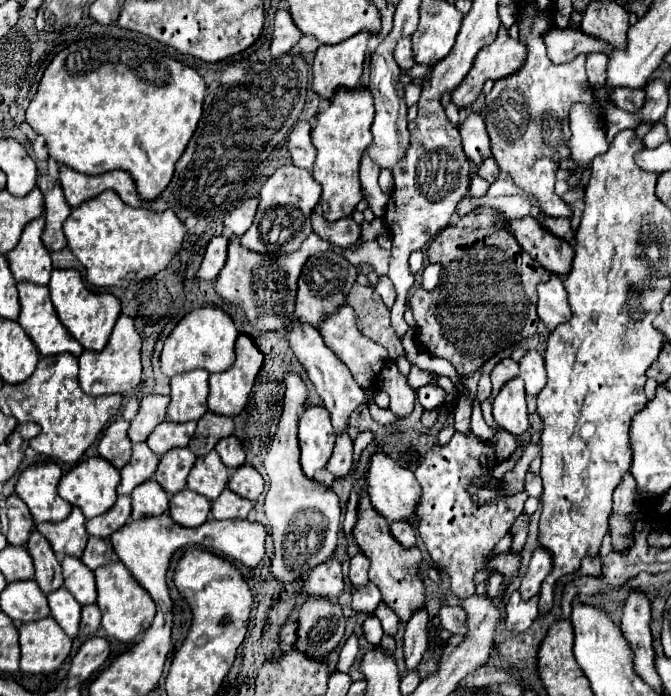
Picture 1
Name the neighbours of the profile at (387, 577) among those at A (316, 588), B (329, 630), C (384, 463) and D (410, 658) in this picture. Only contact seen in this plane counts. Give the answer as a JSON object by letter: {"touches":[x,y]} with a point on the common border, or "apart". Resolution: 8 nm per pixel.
{"A":"apart","B":"apart","C":{"touches":[375,508]},"D":{"touches":[415,612]}}

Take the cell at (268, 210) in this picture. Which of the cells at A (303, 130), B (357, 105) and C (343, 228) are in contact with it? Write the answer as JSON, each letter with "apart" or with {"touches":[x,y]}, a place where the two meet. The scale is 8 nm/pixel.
{"A":{"touches":[299,167]},"B":{"touches":[320,186]},"C":{"touches":[310,220]}}

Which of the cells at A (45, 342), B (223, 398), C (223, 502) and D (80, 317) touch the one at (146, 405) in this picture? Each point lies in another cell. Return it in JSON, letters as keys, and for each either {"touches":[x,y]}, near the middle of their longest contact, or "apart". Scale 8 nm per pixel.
{"A":"apart","B":"apart","C":"apart","D":"apart"}

